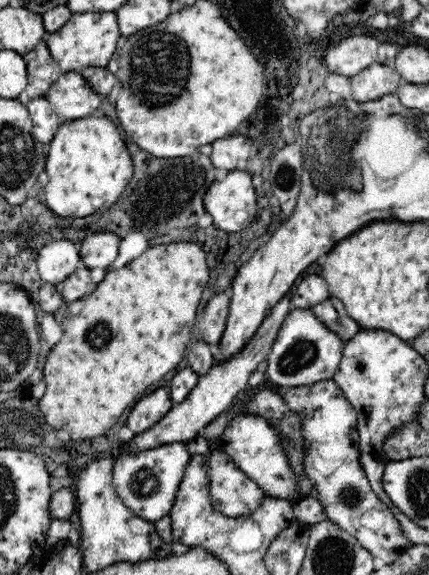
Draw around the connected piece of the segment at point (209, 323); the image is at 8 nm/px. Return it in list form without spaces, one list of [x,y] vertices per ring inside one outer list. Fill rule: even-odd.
[[[224,293],[214,294],[204,307],[198,319],[198,327],[200,327],[200,337],[207,344],[218,344],[220,341],[227,323],[230,299]]]

